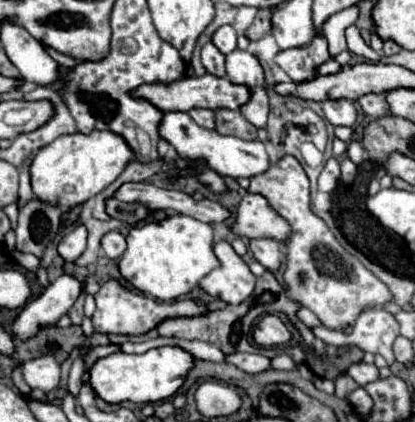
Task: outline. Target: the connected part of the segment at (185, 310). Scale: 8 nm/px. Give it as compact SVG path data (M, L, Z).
M108 280L96 298L96 312L92 316L94 330L100 334L146 334L148 330L156 328L164 318L176 318L176 316L198 316L206 312L206 306L198 300L174 300L174 302L158 302L150 296L126 290L120 286L118 280Z

